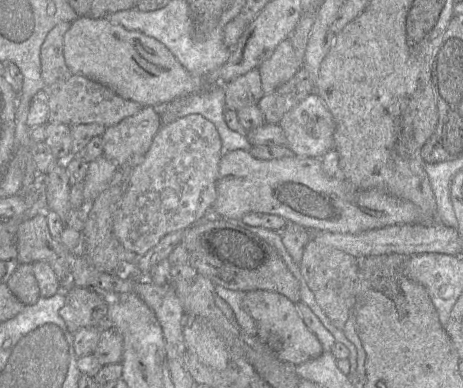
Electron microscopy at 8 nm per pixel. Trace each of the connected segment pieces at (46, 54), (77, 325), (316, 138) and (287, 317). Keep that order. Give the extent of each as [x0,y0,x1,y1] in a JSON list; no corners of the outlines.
[[40,22,143,127],[59,287,112,333],[278,92,335,158],[243,290,324,367]]

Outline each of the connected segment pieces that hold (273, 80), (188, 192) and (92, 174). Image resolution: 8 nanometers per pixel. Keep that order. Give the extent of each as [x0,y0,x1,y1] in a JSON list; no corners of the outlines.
[[258,40,301,95],[113,114,223,258],[83,155,119,205]]

